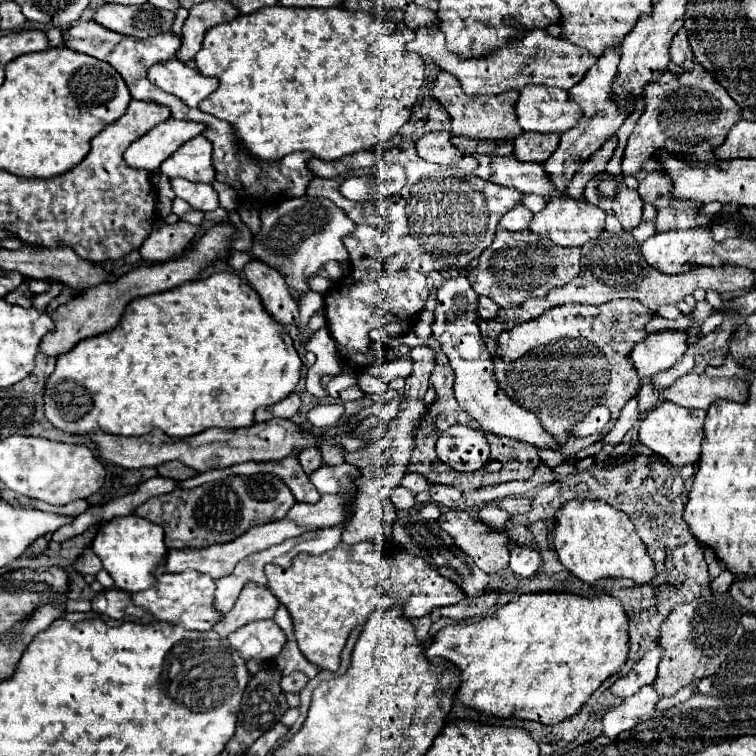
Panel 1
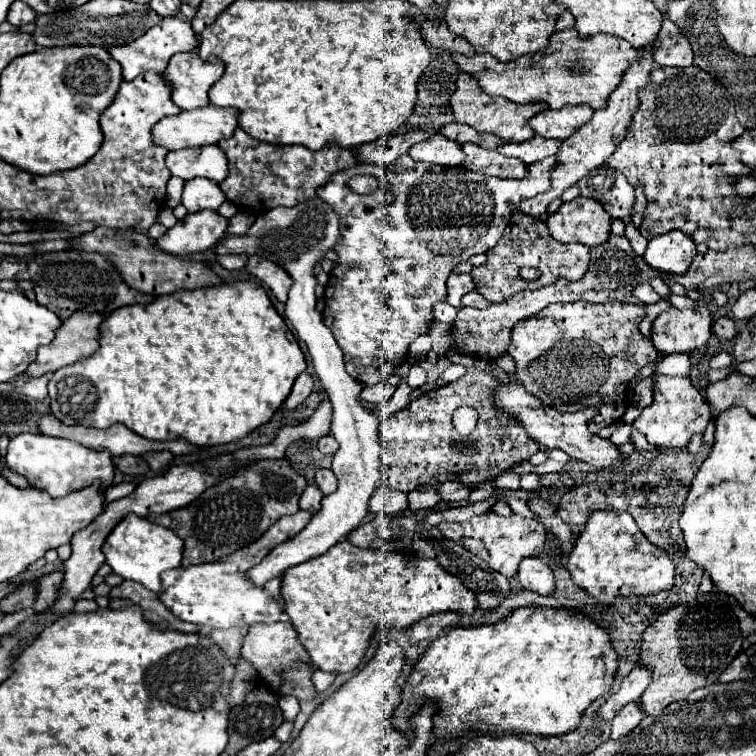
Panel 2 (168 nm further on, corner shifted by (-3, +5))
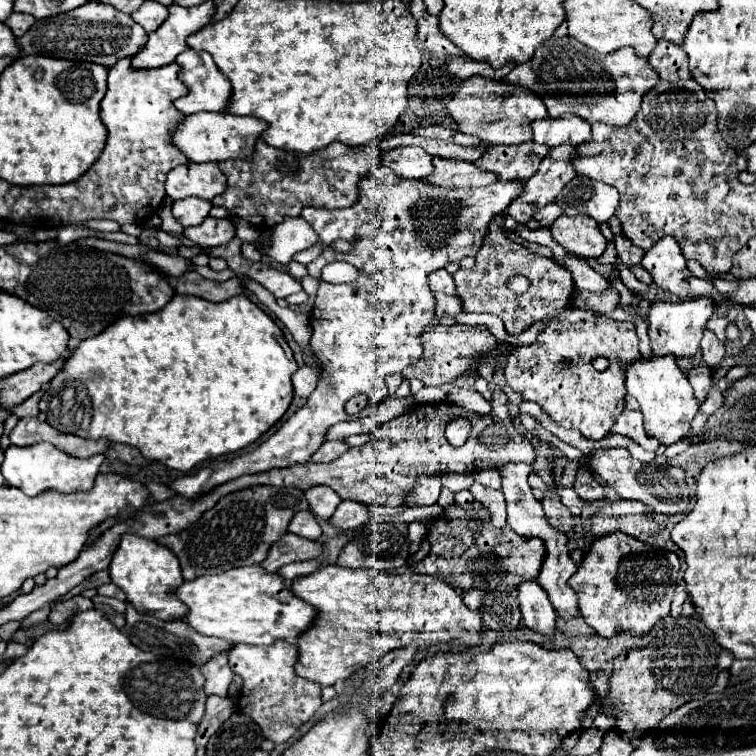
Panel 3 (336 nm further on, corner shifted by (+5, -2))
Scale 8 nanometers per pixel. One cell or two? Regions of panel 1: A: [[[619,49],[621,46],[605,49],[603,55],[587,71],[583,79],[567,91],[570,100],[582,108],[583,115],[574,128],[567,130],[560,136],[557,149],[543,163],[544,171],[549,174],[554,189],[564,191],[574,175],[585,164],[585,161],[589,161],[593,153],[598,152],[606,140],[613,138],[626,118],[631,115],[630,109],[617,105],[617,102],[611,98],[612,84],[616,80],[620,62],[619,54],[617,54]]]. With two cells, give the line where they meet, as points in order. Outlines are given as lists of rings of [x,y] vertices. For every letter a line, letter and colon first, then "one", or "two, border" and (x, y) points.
A: one

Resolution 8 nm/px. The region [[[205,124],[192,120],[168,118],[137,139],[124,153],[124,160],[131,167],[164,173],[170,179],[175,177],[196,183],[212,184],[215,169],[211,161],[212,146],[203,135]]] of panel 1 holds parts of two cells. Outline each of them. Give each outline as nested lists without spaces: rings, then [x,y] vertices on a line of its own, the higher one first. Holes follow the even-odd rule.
[[[168,118],[132,143],[124,153],[124,160],[131,167],[157,173],[165,159],[205,130],[202,122]]]
[[[202,134],[182,144],[160,164],[158,171],[170,179],[180,177],[196,183],[212,184],[215,180],[215,169],[211,152],[210,141]]]

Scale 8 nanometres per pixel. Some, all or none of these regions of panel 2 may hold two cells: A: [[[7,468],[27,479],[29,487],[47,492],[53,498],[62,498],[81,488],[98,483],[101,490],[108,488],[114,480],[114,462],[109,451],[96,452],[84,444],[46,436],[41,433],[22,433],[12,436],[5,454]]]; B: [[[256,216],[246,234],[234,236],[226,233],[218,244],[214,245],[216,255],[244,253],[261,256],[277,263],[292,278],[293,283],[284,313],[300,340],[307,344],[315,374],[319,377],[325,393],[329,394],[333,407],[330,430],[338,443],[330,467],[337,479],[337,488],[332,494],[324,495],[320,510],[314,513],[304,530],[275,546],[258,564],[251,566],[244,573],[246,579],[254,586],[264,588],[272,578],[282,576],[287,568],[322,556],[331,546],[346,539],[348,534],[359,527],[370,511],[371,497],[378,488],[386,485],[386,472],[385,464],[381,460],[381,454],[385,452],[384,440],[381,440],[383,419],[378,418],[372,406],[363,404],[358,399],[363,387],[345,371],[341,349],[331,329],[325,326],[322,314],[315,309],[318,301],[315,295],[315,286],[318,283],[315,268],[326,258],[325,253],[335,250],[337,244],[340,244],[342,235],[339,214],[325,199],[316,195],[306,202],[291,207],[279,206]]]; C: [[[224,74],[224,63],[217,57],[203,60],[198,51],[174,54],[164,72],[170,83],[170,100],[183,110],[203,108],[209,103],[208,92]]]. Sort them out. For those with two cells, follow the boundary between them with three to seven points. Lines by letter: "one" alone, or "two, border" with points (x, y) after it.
A: one
B: one
C: one

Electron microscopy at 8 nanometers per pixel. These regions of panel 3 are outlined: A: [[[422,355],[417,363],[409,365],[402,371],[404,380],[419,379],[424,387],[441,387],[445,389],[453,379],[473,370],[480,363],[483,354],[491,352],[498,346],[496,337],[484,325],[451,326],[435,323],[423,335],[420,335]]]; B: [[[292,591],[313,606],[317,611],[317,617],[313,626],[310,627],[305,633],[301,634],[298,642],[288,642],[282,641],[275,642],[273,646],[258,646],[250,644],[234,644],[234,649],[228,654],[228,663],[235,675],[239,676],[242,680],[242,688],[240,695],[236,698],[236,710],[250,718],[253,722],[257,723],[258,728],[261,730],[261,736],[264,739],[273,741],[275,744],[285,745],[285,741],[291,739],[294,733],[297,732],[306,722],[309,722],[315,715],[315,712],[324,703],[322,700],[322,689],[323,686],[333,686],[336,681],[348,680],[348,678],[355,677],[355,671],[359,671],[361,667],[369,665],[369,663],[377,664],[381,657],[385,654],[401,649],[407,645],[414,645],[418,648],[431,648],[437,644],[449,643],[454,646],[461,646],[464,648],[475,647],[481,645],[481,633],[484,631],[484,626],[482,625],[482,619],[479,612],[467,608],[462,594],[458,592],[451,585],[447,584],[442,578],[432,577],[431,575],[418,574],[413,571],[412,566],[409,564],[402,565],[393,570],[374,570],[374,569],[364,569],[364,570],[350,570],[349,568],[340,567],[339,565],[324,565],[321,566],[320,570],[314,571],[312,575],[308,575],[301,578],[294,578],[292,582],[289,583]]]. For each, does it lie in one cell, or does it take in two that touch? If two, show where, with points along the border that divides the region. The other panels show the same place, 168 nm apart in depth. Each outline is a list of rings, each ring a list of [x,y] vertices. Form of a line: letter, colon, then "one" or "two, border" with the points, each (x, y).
A: one
B: two, border (297, 643), (298, 652), (294, 670), (303, 678), (318, 682), (322, 686)

